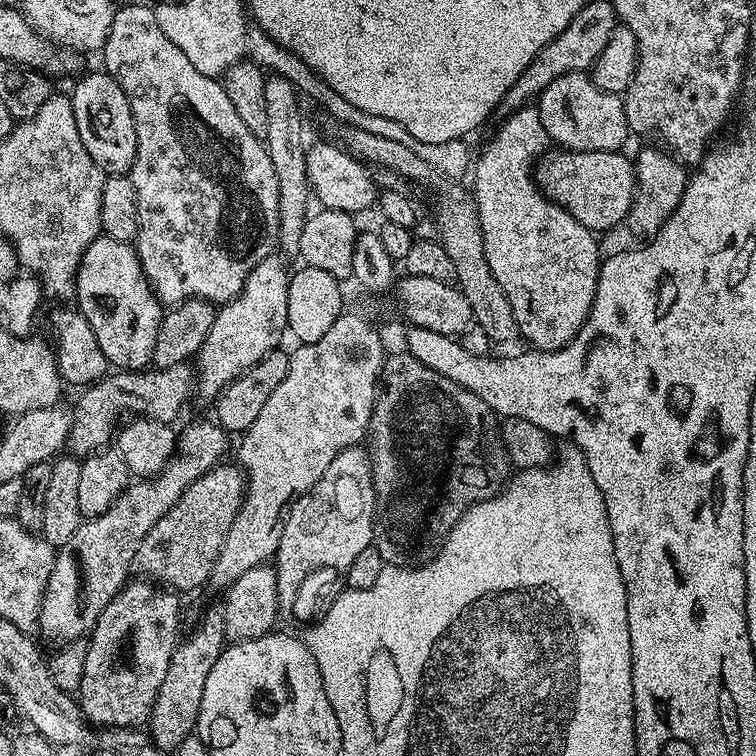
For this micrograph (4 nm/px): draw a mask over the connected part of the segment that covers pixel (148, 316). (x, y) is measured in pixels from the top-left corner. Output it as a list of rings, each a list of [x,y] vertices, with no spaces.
[[[101,234],[94,242],[90,242],[80,268],[76,271],[74,300],[80,303],[78,311],[86,318],[86,322],[90,322],[90,330],[94,330],[94,338],[98,338],[98,344],[102,346],[102,352],[113,369],[144,370],[152,364],[154,342],[158,342],[158,330],[164,321],[165,309],[156,299],[156,293],[152,291],[151,283],[144,273],[140,255],[129,241],[115,240]]]

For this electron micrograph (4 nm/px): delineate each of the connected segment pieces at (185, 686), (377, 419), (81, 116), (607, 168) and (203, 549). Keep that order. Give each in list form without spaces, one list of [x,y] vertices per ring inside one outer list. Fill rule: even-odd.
[[[219,607],[210,609],[204,616],[204,625],[194,629],[187,636],[188,633],[182,642],[176,645],[170,670],[166,674],[166,682],[162,682],[158,698],[154,698],[154,706],[146,725],[152,743],[164,754],[168,754],[171,748],[172,751],[179,749],[180,744],[186,742],[186,738],[197,731],[200,723],[202,690],[206,690],[206,677],[226,647],[223,611]]]
[[[400,350],[397,356],[389,355],[385,359],[366,437],[366,451],[372,461],[372,485],[376,491],[374,547],[385,565],[406,568],[431,560],[438,551],[437,545],[466,509],[489,500],[504,487],[510,476],[510,461],[503,443],[488,444],[492,440],[492,420],[492,408],[486,406],[482,398],[430,370],[430,366],[422,366],[422,362],[409,356],[407,351]]]
[[[97,70],[89,76],[81,75],[70,91],[70,99],[74,106],[74,120],[78,122],[78,134],[82,138],[82,146],[86,146],[86,154],[94,158],[96,165],[106,174],[131,173],[138,150],[138,130],[134,114],[130,114],[130,102],[126,102],[126,94],[122,94],[122,86],[114,82],[110,73]]]
[[[549,150],[536,161],[534,179],[549,200],[578,218],[578,222],[594,234],[601,234],[610,231],[615,224],[623,225],[627,221],[636,198],[636,169],[633,161],[624,155],[623,151]]]
[[[221,462],[202,474],[202,478],[186,489],[166,515],[150,526],[150,534],[142,538],[142,546],[136,551],[134,568],[144,575],[141,577],[180,594],[211,581],[214,562],[218,562],[222,544],[226,542],[244,501],[244,470],[239,463],[228,463]]]

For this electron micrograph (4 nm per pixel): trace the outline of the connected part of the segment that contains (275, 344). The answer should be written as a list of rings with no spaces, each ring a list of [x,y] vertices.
[[[273,254],[262,258],[258,266],[246,278],[244,289],[217,311],[214,326],[206,334],[199,352],[194,357],[194,368],[198,373],[194,388],[204,400],[215,401],[232,382],[250,366],[254,366],[267,352],[281,347],[280,339],[288,332],[286,298],[288,297],[289,261],[283,255]]]

